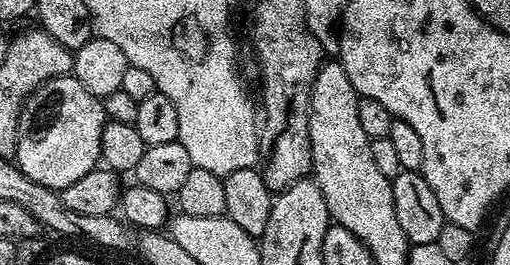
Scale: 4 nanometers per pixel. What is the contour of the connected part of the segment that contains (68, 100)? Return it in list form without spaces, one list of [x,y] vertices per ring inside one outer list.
[[[73,74],[53,76],[31,92],[20,114],[16,163],[32,182],[61,190],[99,167],[100,138],[107,124],[99,97],[94,96]]]

